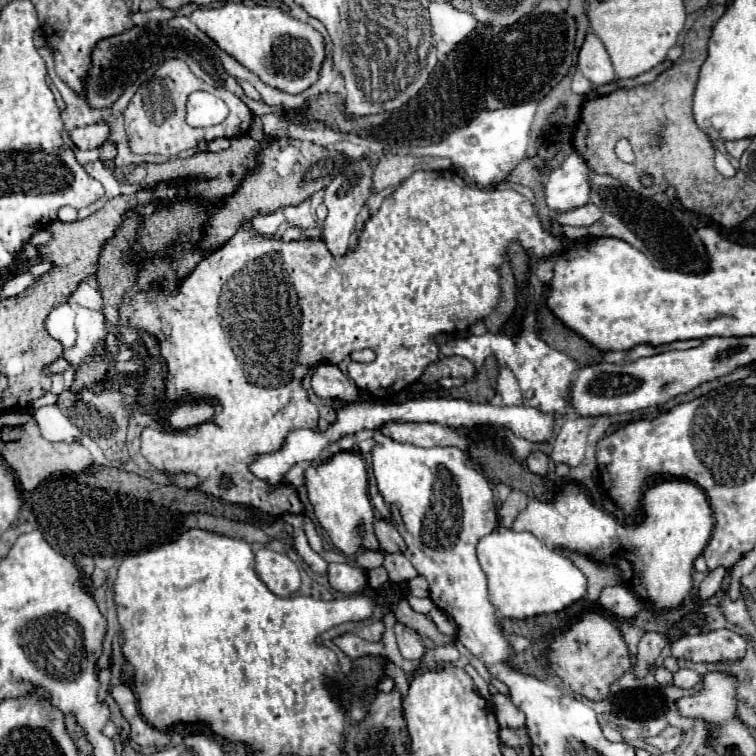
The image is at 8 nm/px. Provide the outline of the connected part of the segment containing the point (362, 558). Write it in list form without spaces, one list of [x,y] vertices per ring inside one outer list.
[[[382,548],[380,550],[362,550],[362,554],[358,554],[352,562],[364,570],[378,568],[384,564],[384,550]]]

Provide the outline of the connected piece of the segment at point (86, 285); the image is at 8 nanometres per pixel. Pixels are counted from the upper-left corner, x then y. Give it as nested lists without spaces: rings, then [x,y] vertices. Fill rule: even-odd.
[[[88,278],[86,282],[78,282],[76,290],[68,296],[68,304],[78,304],[78,306],[86,306],[92,310],[104,308],[104,302],[98,294],[98,284],[94,282],[94,278]]]

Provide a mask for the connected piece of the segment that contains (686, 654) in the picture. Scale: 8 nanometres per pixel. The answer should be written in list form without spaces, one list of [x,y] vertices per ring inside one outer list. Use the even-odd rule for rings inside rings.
[[[714,630],[696,636],[682,636],[672,644],[672,656],[692,662],[720,664],[744,658],[746,640],[732,630]]]

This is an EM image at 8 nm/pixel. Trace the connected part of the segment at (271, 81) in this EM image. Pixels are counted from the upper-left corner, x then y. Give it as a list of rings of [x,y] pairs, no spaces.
[[[228,2],[220,8],[196,10],[190,20],[268,86],[298,94],[312,86],[318,78],[318,70],[324,60],[324,38],[312,26],[288,16],[280,8]]]

